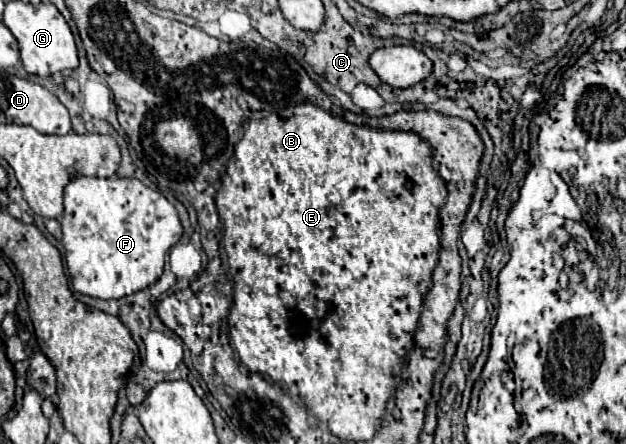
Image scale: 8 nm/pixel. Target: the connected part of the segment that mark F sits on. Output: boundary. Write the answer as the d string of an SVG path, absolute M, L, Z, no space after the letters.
M77 176L65 186L63 214L59 218L63 232L65 262L73 282L73 288L83 296L117 300L131 296L159 280L165 266L165 256L171 246L175 246L183 234L181 222L177 218L175 206L157 190L151 190L137 178L89 178Z

